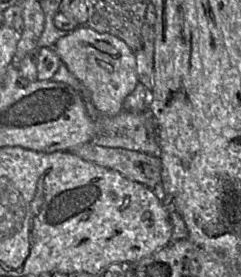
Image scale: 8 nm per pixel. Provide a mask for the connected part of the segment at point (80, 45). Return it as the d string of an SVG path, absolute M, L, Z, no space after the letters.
M78 26L58 39L53 50L83 86L87 106L89 103L103 116L116 116L123 110L126 97L139 83L135 53L123 40L88 26Z

